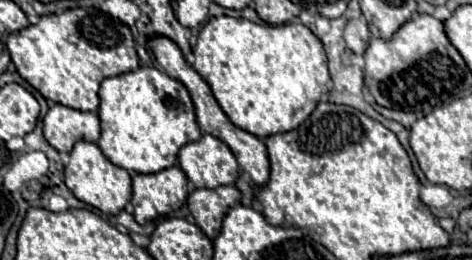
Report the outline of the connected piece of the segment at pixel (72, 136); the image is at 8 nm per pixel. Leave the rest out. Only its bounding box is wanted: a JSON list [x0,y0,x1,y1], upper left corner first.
[44,105,100,153]

